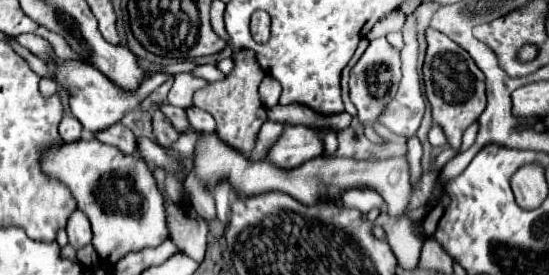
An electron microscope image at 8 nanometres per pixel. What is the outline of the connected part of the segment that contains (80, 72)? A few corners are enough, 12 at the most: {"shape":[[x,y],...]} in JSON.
{"shape":[[81,60],[51,64],[73,116],[89,132],[121,122],[167,80],[129,94]]}

